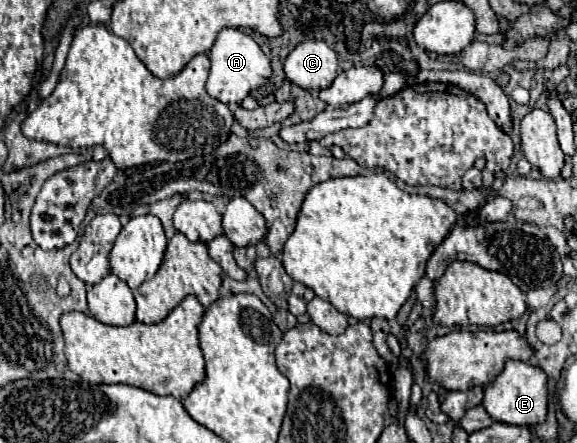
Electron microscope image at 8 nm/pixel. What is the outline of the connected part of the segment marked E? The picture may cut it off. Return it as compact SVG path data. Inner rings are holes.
M507 361L501 375L485 387L483 407L497 423L507 425L539 425L547 415L547 375L523 361Z

